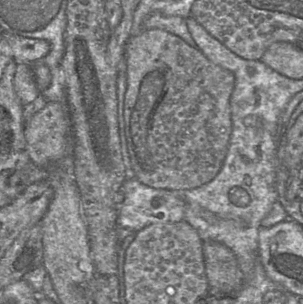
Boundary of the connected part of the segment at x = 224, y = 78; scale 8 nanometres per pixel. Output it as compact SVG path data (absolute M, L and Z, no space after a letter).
M162 29L143 30L140 34L131 36L126 43L124 63L126 66L127 83L124 104L124 122L129 156L128 166L131 175L147 186L168 190L194 189L213 180L223 165L232 132L230 98L235 85L233 73L211 62L197 47L195 48L187 44L180 37Z

